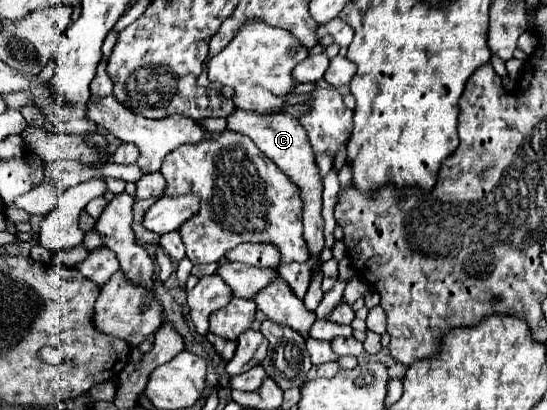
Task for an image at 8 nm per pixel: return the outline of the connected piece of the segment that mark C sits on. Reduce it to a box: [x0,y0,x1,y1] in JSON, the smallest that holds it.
[228,109,324,259]

